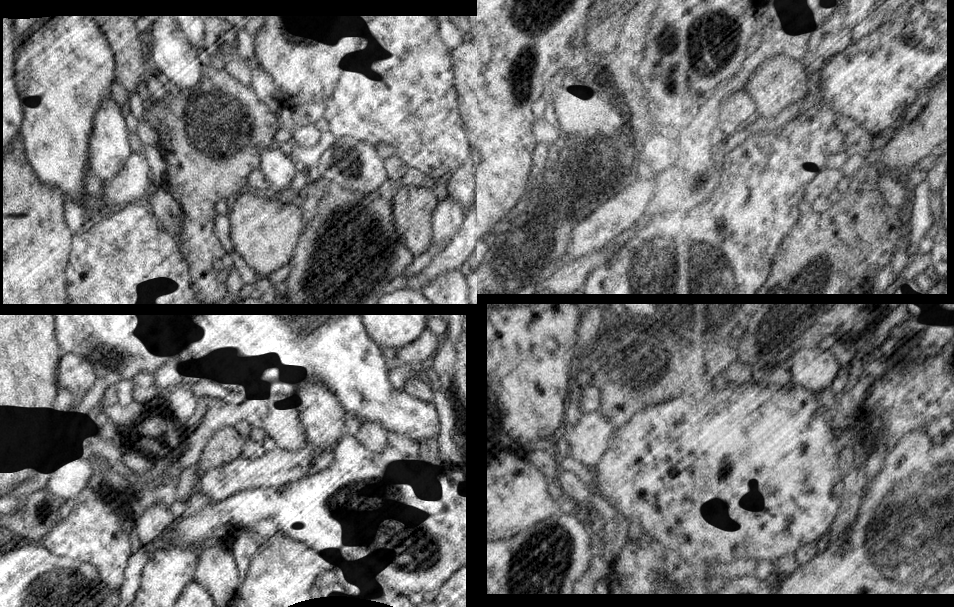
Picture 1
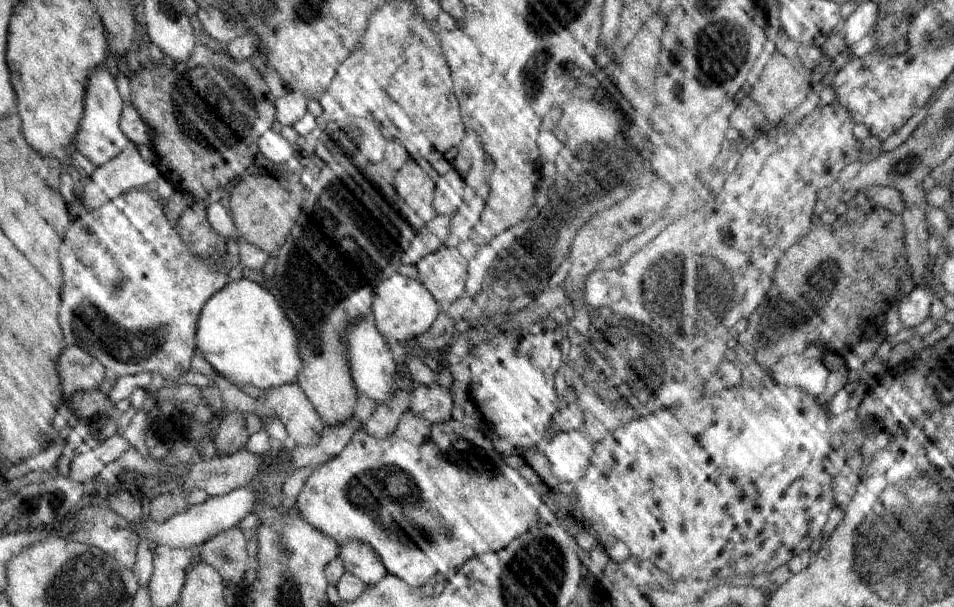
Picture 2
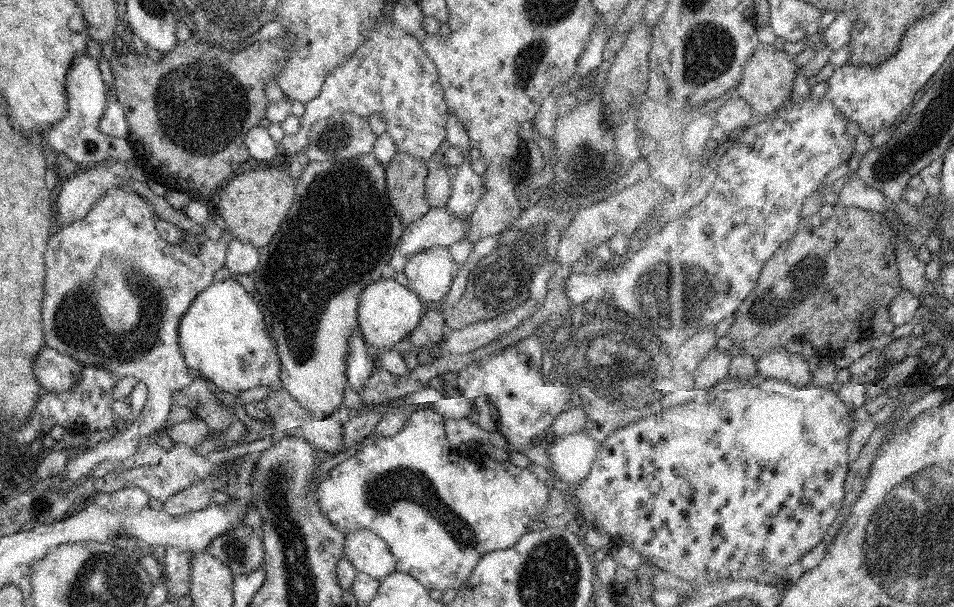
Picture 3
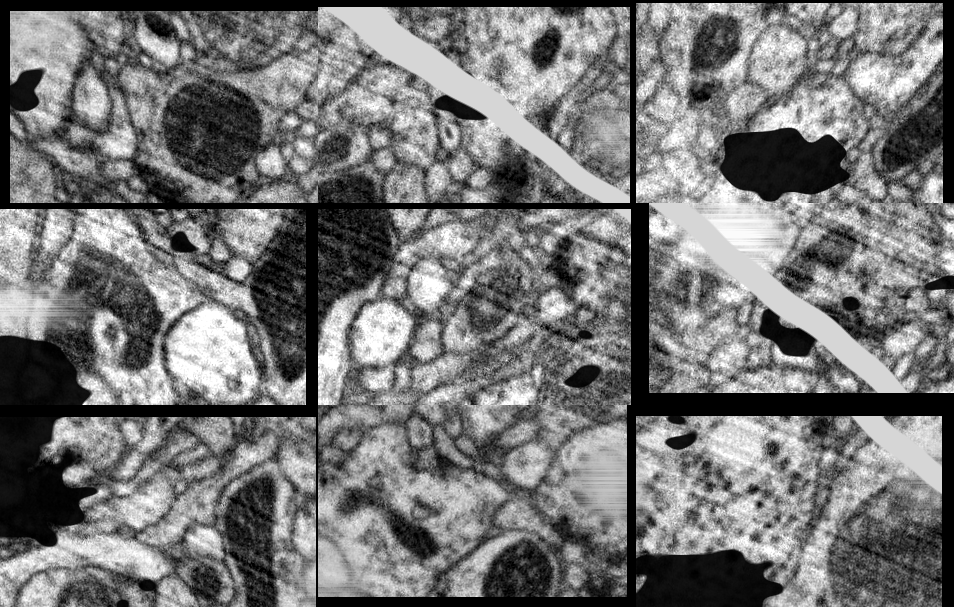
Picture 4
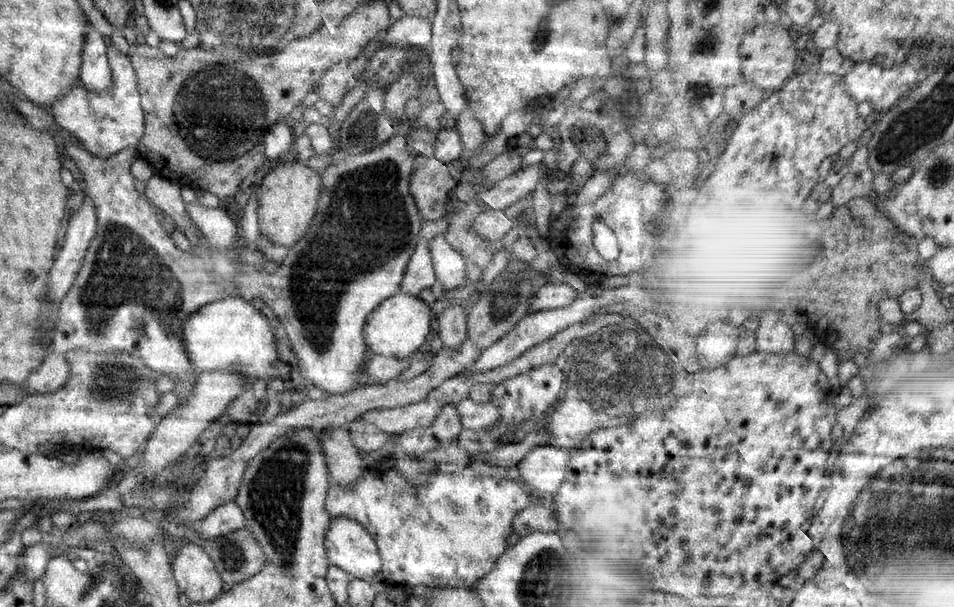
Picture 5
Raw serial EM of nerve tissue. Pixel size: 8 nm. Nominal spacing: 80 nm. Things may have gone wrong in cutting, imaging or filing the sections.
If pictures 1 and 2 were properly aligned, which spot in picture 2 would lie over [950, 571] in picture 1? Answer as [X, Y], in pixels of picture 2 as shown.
[940, 585]

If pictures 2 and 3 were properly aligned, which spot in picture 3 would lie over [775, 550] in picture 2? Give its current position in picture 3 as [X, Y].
[788, 549]

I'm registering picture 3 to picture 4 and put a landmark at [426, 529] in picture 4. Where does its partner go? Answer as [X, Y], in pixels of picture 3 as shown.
[465, 518]

